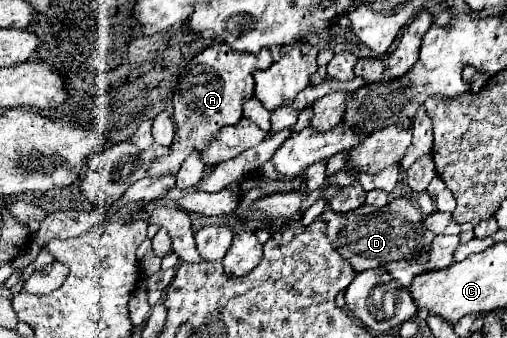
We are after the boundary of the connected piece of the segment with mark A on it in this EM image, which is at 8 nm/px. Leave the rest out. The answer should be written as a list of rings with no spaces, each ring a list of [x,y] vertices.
[[[214,44],[190,60],[178,80],[178,90],[172,100],[176,120],[176,136],[172,148],[162,160],[152,164],[148,176],[178,172],[186,156],[206,148],[222,126],[238,124],[242,118],[242,104],[254,96],[252,72],[258,68],[268,68],[270,64],[272,56],[268,48],[262,48],[258,54],[248,54],[228,48],[228,44]]]

